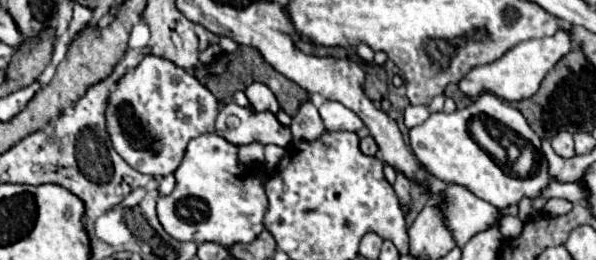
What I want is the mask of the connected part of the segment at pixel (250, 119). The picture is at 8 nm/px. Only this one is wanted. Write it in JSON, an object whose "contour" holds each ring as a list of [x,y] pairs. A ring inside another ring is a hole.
{"contour":[[[228,103],[220,109],[220,115],[216,119],[216,133],[234,145],[260,141],[262,145],[274,143],[280,147],[288,147],[292,141],[290,127],[284,127],[274,113],[250,113],[248,109],[238,107],[236,103]],[[230,115],[236,115],[240,119],[238,127],[226,125],[226,117]]]}

